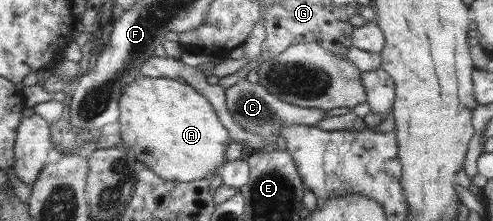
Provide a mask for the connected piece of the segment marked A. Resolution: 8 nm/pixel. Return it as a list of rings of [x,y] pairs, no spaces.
[[[142,76],[127,83],[119,99],[119,140],[123,148],[134,152],[135,159],[165,182],[193,183],[210,178],[225,163],[225,150],[231,141],[212,104],[196,88],[171,78]]]

